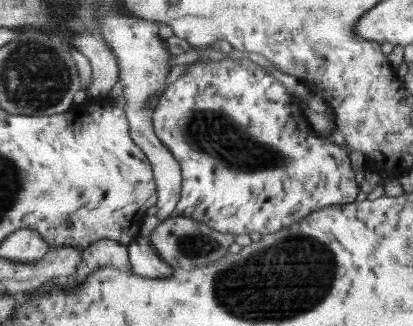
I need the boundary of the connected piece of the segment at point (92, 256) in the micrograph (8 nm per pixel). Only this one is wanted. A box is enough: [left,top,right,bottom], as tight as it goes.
[75,240,132,281]

